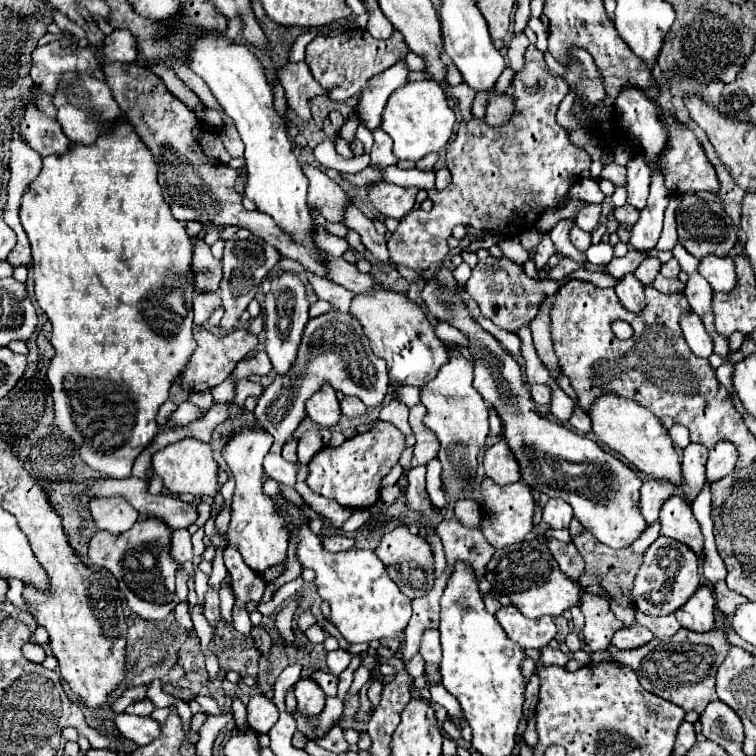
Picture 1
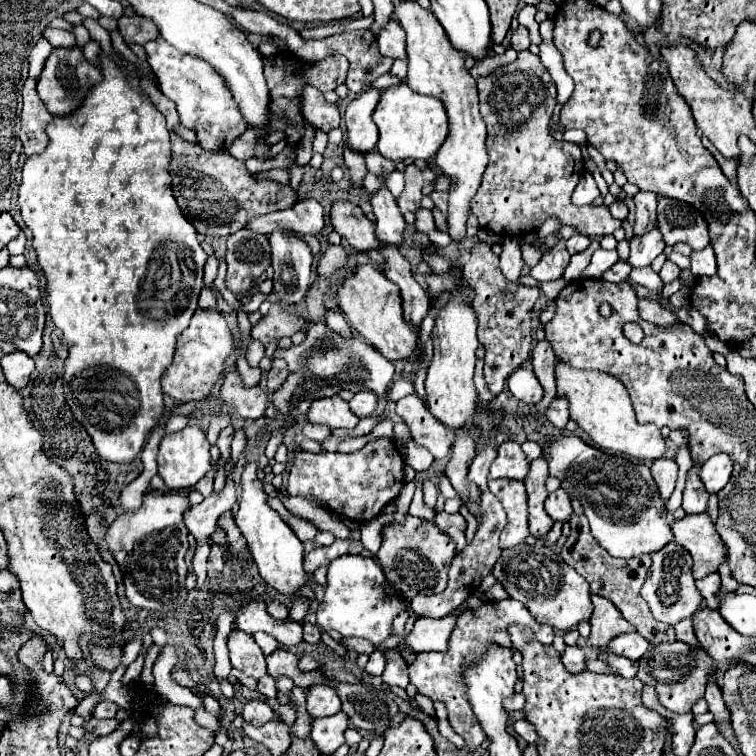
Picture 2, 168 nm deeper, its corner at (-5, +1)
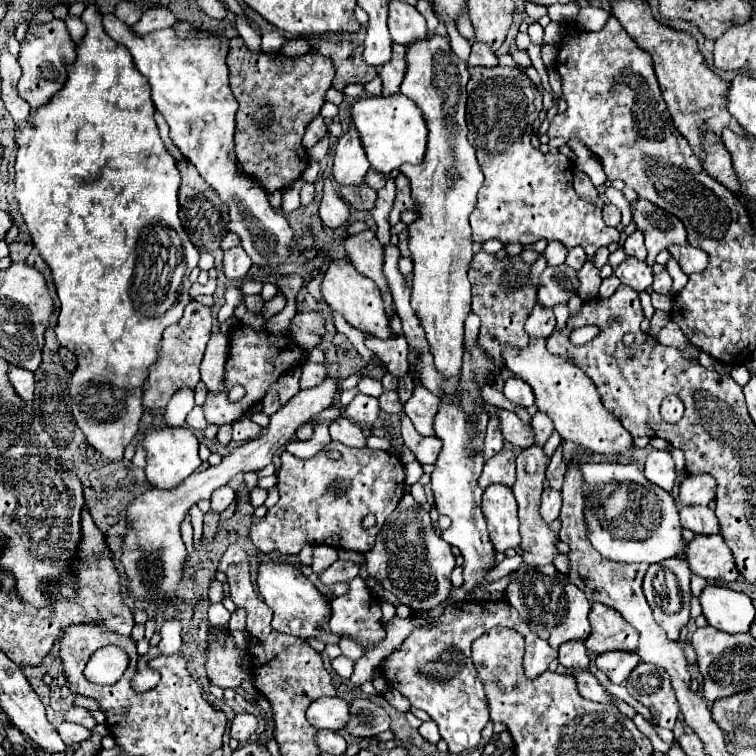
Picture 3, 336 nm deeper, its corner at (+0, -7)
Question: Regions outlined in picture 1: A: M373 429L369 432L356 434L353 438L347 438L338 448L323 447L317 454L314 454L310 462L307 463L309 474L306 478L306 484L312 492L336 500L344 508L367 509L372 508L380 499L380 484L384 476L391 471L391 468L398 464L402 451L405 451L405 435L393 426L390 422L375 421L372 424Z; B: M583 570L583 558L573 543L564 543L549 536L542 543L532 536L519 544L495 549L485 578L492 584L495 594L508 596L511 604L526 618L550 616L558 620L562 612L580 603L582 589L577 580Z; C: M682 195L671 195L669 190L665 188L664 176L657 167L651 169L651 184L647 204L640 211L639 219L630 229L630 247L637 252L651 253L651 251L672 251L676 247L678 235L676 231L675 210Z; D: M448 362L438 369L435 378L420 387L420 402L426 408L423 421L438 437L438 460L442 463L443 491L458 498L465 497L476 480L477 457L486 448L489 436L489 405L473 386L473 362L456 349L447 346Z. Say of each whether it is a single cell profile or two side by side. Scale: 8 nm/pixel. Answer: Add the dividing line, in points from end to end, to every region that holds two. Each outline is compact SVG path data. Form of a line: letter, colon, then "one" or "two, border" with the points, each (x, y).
A: one
B: two, border (545, 542), (545, 546), (557, 565), (576, 581)
C: two, border (671, 195), (664, 210), (662, 229), (657, 239), (655, 250)
D: one

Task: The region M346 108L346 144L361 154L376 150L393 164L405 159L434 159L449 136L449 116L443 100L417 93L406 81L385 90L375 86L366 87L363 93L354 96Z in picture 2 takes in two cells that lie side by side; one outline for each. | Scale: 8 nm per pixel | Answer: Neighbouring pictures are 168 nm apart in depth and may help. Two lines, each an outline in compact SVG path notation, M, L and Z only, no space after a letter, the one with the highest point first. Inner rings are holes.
M406 81L383 90L373 113L373 122L379 129L376 151L393 164L405 159L434 159L450 132L449 116L443 100L417 93Z
M366 87L363 93L354 96L347 105L344 121L347 125L346 144L361 154L368 150L376 150L379 129L373 122L373 113L383 94L382 88Z

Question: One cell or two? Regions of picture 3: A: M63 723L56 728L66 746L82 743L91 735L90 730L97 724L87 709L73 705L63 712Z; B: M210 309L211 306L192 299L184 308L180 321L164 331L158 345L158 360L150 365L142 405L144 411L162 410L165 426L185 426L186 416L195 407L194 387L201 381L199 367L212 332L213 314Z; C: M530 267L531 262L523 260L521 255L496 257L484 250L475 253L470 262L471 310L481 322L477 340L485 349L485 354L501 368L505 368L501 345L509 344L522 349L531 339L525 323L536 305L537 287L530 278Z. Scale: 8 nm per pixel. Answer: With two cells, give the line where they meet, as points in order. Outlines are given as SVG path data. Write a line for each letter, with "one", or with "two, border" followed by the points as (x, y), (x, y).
A: two, border (63, 722), (68, 721), (80, 724), (89, 730)
B: two, border (193, 390), (189, 386), (183, 385), (171, 397), (163, 411)
C: one

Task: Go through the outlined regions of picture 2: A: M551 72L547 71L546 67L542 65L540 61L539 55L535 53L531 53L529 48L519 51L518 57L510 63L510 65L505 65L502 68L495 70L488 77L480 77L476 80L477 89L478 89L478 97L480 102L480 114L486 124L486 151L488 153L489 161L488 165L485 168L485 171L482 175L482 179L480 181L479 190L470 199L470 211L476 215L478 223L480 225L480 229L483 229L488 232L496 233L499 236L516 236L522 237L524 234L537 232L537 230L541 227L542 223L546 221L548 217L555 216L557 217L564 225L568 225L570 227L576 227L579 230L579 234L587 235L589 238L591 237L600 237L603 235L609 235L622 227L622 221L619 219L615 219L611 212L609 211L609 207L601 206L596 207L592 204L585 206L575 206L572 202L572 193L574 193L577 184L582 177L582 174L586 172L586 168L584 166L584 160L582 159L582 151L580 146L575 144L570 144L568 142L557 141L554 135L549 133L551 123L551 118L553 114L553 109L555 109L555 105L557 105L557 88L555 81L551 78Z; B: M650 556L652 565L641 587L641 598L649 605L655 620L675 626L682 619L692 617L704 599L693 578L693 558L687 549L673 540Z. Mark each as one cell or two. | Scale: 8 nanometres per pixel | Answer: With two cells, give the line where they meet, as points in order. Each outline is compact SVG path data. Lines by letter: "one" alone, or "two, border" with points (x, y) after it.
A: one
B: one

